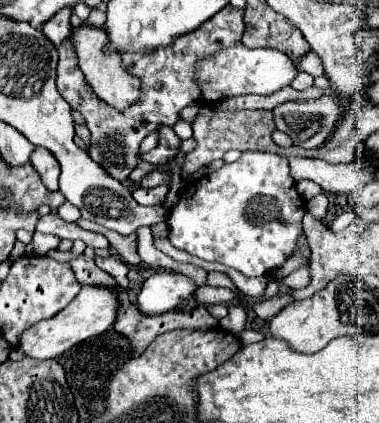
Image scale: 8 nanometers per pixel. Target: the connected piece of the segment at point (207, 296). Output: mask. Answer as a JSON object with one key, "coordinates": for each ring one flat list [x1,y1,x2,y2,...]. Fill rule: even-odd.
{"coordinates":[[200,286,196,290,196,300,200,304,228,304,234,300,234,292,230,288,212,288,212,286]]}

